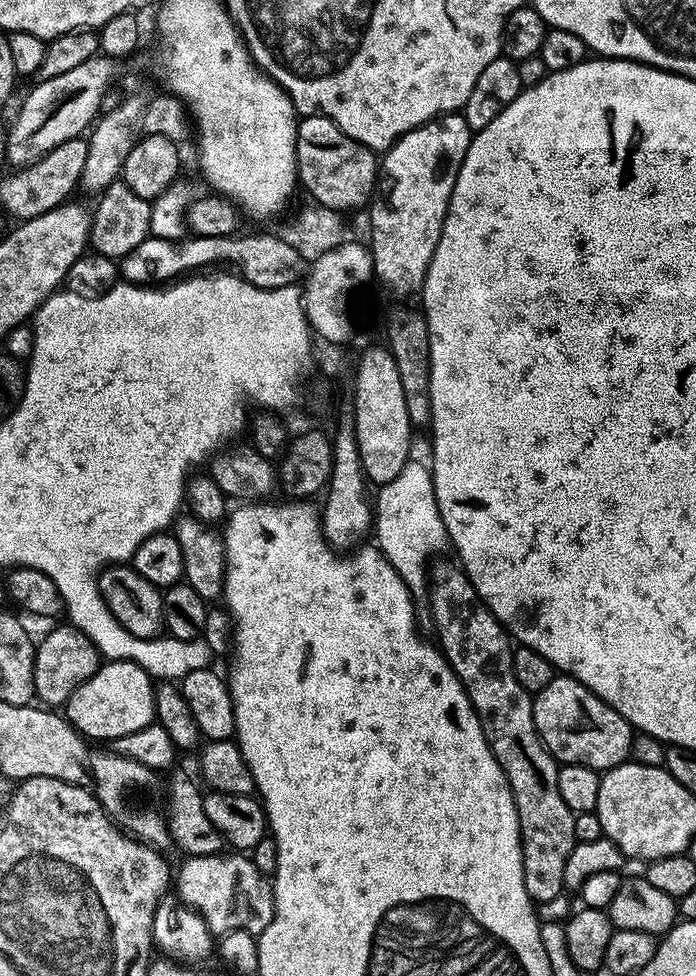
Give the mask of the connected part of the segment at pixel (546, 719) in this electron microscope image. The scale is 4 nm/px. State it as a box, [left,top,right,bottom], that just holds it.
[532,675,634,772]

